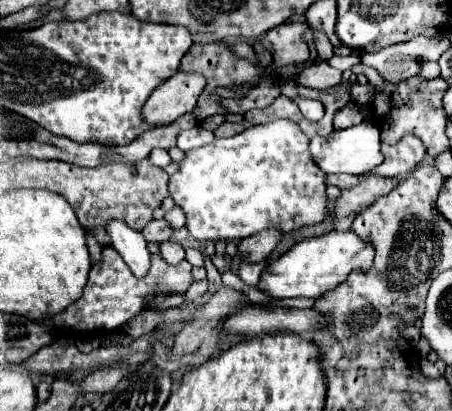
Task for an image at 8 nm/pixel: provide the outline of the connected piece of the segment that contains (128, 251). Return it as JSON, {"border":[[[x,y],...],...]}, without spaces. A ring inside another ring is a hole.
{"border":[[[111,220],[107,224],[107,232],[113,240],[113,248],[121,254],[121,258],[131,268],[131,272],[137,278],[147,276],[147,272],[151,268],[151,254],[147,250],[147,242],[141,238],[141,234],[131,230],[121,220]]]}

